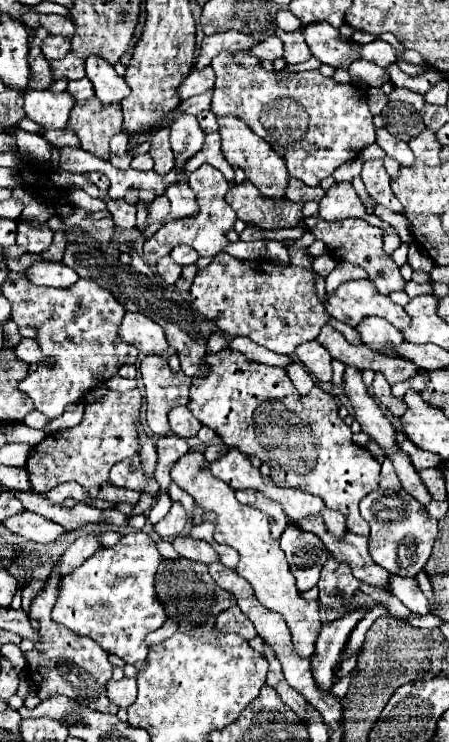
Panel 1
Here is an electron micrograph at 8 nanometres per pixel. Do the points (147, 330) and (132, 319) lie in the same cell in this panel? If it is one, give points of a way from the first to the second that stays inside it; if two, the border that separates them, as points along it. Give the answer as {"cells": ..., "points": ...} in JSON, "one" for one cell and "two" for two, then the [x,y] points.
{"cells":"one","points":[[139,327]]}

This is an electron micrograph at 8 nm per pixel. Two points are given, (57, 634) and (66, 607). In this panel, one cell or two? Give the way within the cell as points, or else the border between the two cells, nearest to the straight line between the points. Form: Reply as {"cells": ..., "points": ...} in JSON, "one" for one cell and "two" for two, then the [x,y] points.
{"cells":"two","points":[[61,582],[60,595],[53,608],[51,618],[79,636],[92,638],[108,654]]}

